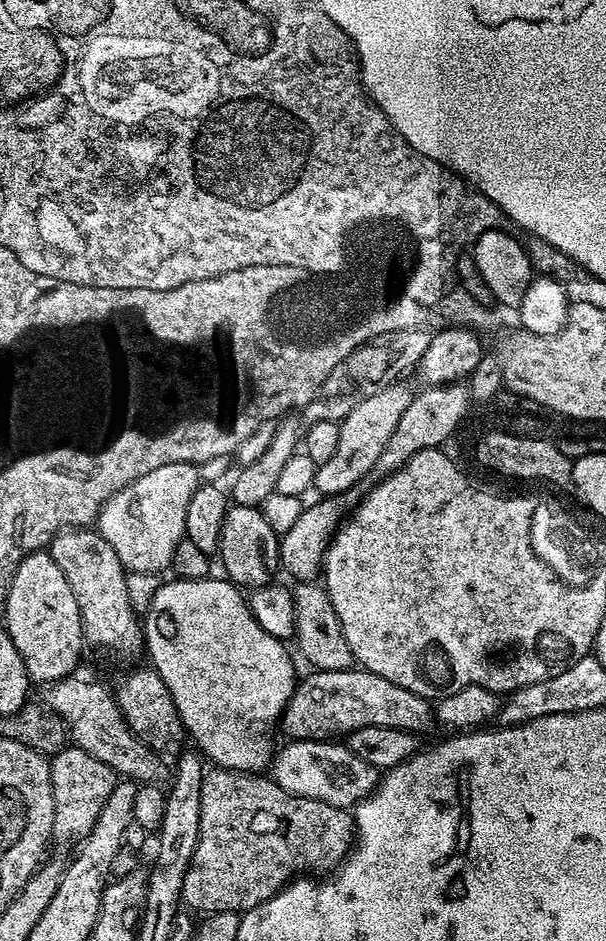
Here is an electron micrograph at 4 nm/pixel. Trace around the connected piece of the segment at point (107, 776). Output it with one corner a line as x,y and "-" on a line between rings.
64,746
51,757
50,778
54,798
52,840
60,844
68,844
71,840
80,842
90,834
99,814
102,813
106,800
117,784
117,773
113,772
110,766
106,766
106,762
98,762
98,758
86,754
86,750

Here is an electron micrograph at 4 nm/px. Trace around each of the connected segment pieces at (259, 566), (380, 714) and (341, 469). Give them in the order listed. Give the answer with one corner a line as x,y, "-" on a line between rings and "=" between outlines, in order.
236,504
229,507
221,530
218,560
224,563
223,575
244,590
263,588
273,583
272,576
281,567
281,537
271,528
270,522
259,507
=
359,666
347,670
309,671
309,676
299,681
292,691
284,715
278,721
279,731
284,731
289,741
317,738
344,738
362,726
390,726
407,732
419,733
420,727
433,715
429,701
418,694
390,682
=
397,382
377,387
360,398
365,400
355,401
353,409
339,422
338,450
334,450
331,458
317,467
314,488
320,491
321,497
340,495
371,477
372,467
381,457
382,450
385,450
413,395
413,389
408,389
404,382

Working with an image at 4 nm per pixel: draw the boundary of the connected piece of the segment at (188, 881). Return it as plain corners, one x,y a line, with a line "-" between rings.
219,766
207,769
200,791
199,840
183,879
183,903
191,911
200,911
200,914
238,914
260,907
285,887
280,876
276,876
276,872
280,872
280,856
288,856
288,836
280,836
280,832
288,832
288,828
304,828
304,824
308,824
308,820
304,820
304,812
312,812
312,808
320,808
320,801
288,793
267,775
264,777
264,774
238,772

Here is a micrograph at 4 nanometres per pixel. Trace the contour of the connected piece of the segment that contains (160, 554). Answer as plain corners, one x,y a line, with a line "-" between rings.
167,463
123,485
104,503
98,517
99,534
114,546
114,554
129,573
160,574
171,565
174,550
185,535
190,500
201,484
197,465

